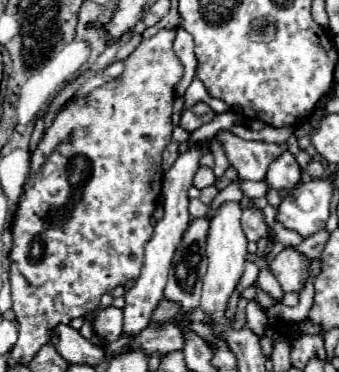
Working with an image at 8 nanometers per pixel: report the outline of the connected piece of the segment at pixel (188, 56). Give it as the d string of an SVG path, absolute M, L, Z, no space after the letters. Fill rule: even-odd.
M176 27L174 53L180 57L180 61L182 61L184 69L186 69L182 81L180 81L178 87L176 87L178 97L184 95L186 87L192 83L192 79L194 79L194 75L196 75L196 59L194 59L194 51L192 51L192 47L194 47L194 41L190 39L190 33L186 33L182 27Z

